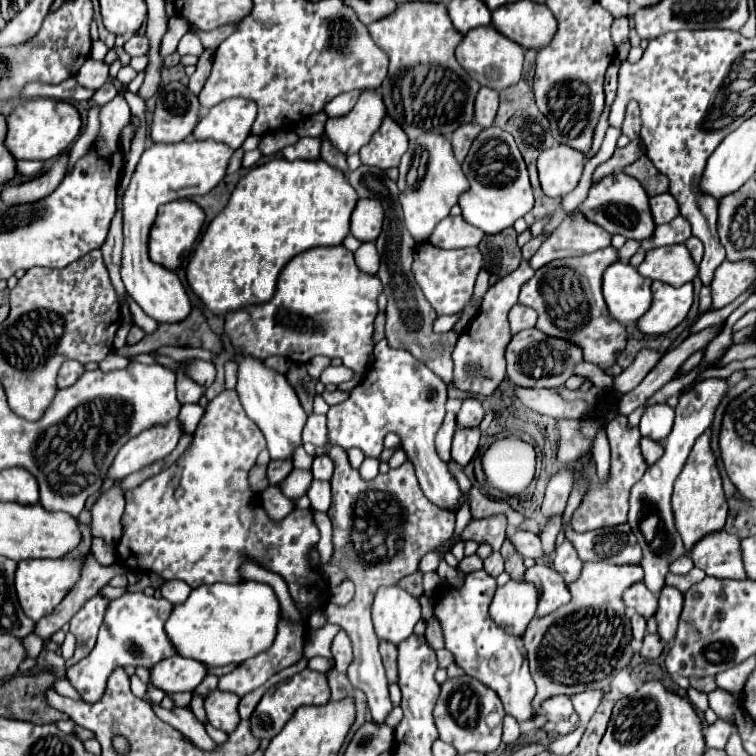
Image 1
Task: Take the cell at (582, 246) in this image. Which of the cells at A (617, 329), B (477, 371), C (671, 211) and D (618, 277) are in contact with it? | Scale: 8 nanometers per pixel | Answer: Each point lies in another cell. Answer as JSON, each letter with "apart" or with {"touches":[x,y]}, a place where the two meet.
{"A":{"touches":[573,256]},"B":{"touches":[531,266]},"C":"apart","D":"apart"}

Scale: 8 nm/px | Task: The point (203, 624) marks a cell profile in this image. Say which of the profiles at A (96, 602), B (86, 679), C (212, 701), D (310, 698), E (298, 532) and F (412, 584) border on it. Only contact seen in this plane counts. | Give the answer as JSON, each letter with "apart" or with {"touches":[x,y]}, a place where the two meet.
{"A":"apart","B":{"touches":[166,633]},"C":"apart","D":"apart","E":{"touches":[267,648]},"F":"apart"}

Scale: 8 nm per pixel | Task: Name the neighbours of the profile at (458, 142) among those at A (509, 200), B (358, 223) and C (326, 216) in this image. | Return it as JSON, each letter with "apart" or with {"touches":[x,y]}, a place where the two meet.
{"A":{"touches":[471,144]},"B":"apart","C":"apart"}

